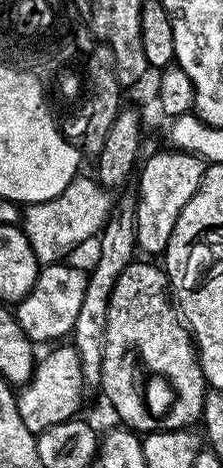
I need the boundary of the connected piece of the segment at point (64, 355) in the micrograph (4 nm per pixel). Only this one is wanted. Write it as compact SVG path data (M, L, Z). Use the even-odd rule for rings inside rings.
M54 345L46 356L34 364L34 372L27 383L21 384L17 392L20 418L24 425L35 433L40 433L52 425L75 418L82 407L82 391L86 382L80 369L80 357L73 345ZM66 346L66 347L62 347ZM54 347L54 348L53 348Z

